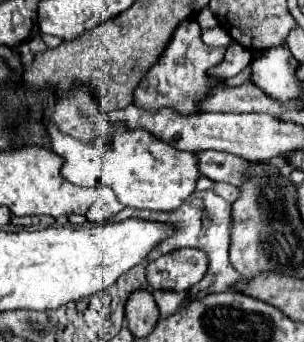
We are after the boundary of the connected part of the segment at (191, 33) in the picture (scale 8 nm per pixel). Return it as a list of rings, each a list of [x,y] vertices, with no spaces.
[[[184,20],[170,40],[168,48],[160,56],[160,60],[142,76],[140,86],[134,90],[134,104],[148,112],[156,112],[160,108],[170,108],[178,114],[190,116],[200,112],[200,104],[212,94],[212,88],[224,84],[224,80],[210,74],[222,60],[226,48],[210,48],[200,38],[200,26],[196,20]]]

